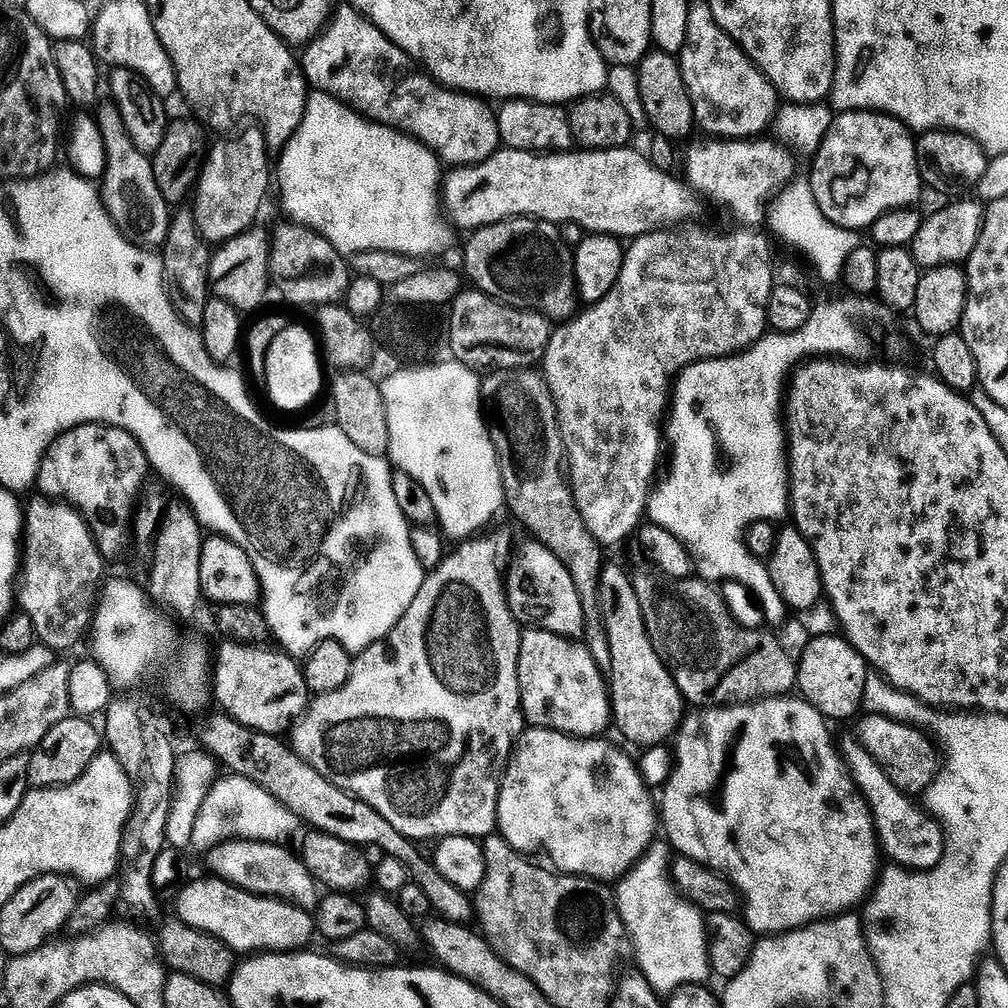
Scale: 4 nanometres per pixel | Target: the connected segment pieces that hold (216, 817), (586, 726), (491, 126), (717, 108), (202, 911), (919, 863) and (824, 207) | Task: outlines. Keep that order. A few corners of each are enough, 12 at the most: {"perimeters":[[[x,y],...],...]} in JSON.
{"perimeters":[[[217,779],[193,849],[225,840],[287,845],[300,819],[262,786]],[[520,633],[524,719],[577,738],[613,723],[587,644]],[[337,7],[304,76],[456,166],[502,147],[479,95],[437,84]],[[693,3],[678,59],[709,137],[746,140],[781,93]],[[227,880],[185,883],[175,915],[237,954],[294,952],[309,909]],[[855,735],[838,747],[883,855],[935,868],[946,829]],[[841,112],[810,192],[838,227],[919,205],[913,129]]]}

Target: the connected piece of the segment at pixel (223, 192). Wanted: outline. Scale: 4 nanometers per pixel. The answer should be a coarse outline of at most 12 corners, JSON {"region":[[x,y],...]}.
{"region":[[259,127],[211,145],[194,194],[223,246],[257,223],[274,184]]}

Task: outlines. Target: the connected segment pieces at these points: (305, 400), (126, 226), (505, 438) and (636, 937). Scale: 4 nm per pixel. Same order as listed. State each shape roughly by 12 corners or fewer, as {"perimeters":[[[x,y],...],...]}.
{"perimeters":[[[289,323],[262,373],[273,406],[310,407],[324,384],[313,329]],[[111,102],[94,119],[106,150],[100,198],[138,248],[163,249],[170,205],[149,153]],[[492,370],[480,399],[507,507],[570,570],[592,628],[605,549],[566,475],[547,377]],[[654,840],[615,885],[658,994],[713,975],[706,916]]]}

